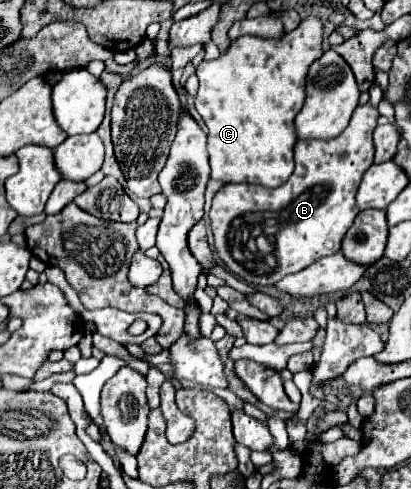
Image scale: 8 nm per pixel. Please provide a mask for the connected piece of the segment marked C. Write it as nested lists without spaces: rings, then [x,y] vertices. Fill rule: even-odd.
[[[308,16],[300,22],[300,30],[292,30],[288,34],[284,34],[280,40],[264,40],[264,38],[258,38],[258,36],[240,36],[238,40],[232,40],[228,50],[224,54],[220,54],[218,58],[214,60],[202,60],[196,68],[196,76],[200,80],[200,88],[198,88],[198,94],[196,94],[196,110],[198,114],[202,116],[202,120],[206,122],[208,126],[208,152],[210,152],[210,168],[212,168],[212,178],[214,180],[220,180],[224,184],[228,182],[248,182],[248,184],[260,184],[260,186],[266,186],[266,188],[274,188],[274,186],[280,186],[284,184],[292,170],[294,170],[294,156],[292,156],[292,150],[294,150],[294,144],[296,144],[296,128],[294,128],[294,118],[298,114],[298,110],[302,108],[304,104],[304,98],[306,98],[306,74],[308,74],[308,68],[312,66],[314,60],[318,60],[324,50],[322,50],[322,36],[324,36],[324,24],[318,16]]]

